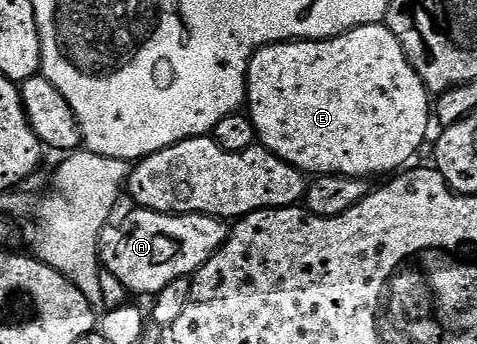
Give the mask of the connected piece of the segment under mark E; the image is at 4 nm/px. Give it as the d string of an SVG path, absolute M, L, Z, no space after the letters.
M366 23L358 25L353 31L345 35L336 35L332 39L317 39L315 41L289 41L286 43L272 43L268 47L261 47L252 56L248 66L248 90L246 92L246 114L251 119L259 146L273 151L282 161L294 165L312 177L321 175L345 175L368 179L372 175L396 173L405 165L411 164L416 150L424 143L428 135L428 119L430 123L430 92L418 77L416 70L410 65L398 37L390 33L384 23Z

